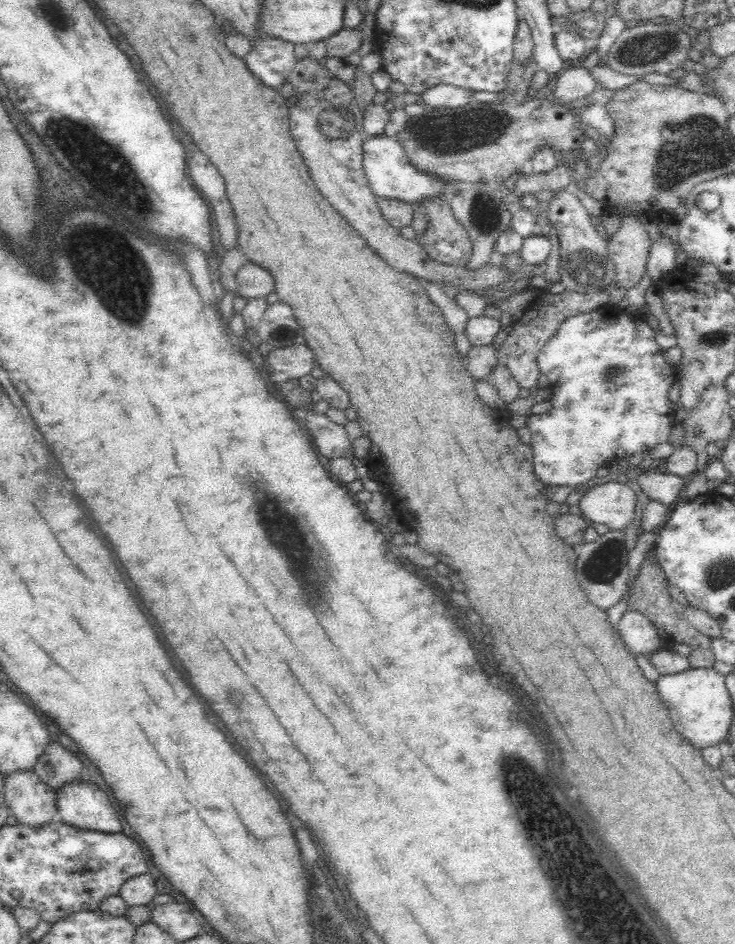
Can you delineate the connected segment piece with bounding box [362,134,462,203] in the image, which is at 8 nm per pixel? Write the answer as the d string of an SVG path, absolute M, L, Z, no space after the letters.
M385 134L378 136L368 136L362 142L363 169L368 186L378 197L396 198L406 202L414 200L424 200L424 198L434 198L434 196L452 196L454 190L462 185L461 182L446 182L434 175L418 171L408 159L406 153L402 150L402 145L393 137L387 137Z

